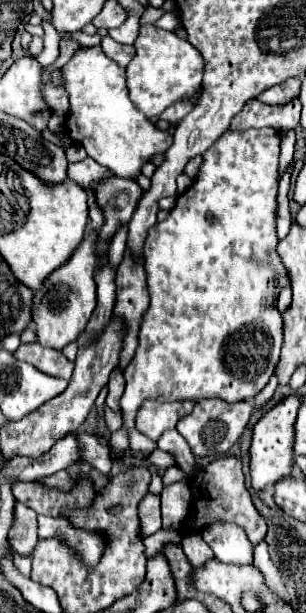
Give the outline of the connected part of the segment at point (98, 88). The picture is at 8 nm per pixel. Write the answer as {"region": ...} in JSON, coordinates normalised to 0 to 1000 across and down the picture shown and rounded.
{"region":[[[333,77],[255,83],[222,106],[203,109],[203,142],[229,158],[229,181],[209,197],[216,220],[379,289],[451,289],[464,269],[484,266],[497,253],[536,250],[562,237],[562,217],[523,214],[484,191],[444,181],[418,155],[412,116],[346,93]]]}

